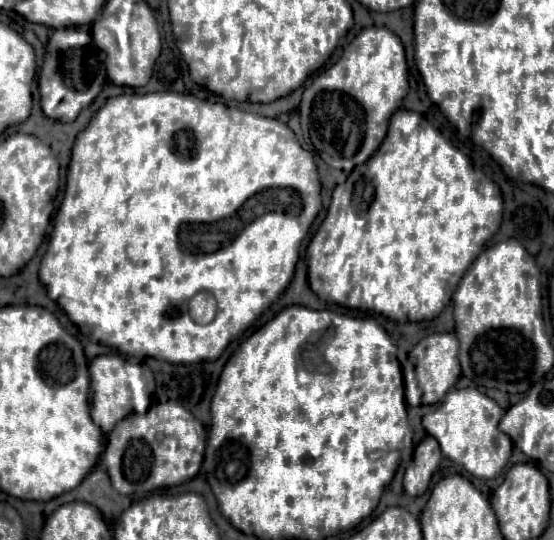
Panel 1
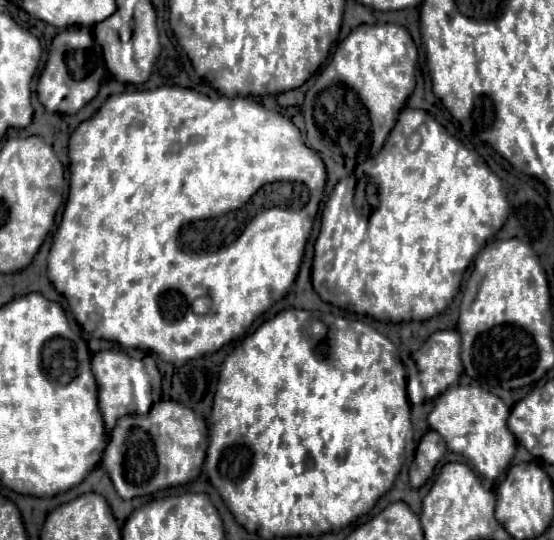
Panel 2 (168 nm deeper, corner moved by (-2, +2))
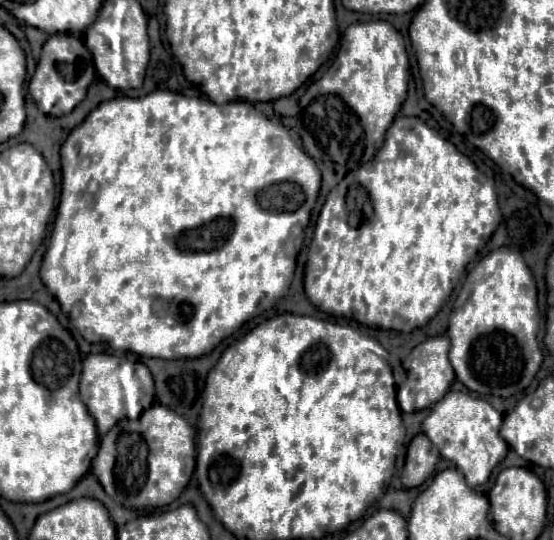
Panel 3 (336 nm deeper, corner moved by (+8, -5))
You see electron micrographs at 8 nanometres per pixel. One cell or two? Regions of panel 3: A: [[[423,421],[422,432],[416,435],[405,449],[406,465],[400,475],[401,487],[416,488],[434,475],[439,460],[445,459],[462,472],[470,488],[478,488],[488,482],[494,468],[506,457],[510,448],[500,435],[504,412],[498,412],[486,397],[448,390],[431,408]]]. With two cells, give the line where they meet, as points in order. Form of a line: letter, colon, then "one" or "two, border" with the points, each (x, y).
A: two, border (422, 432), (438, 449), (441, 457)

